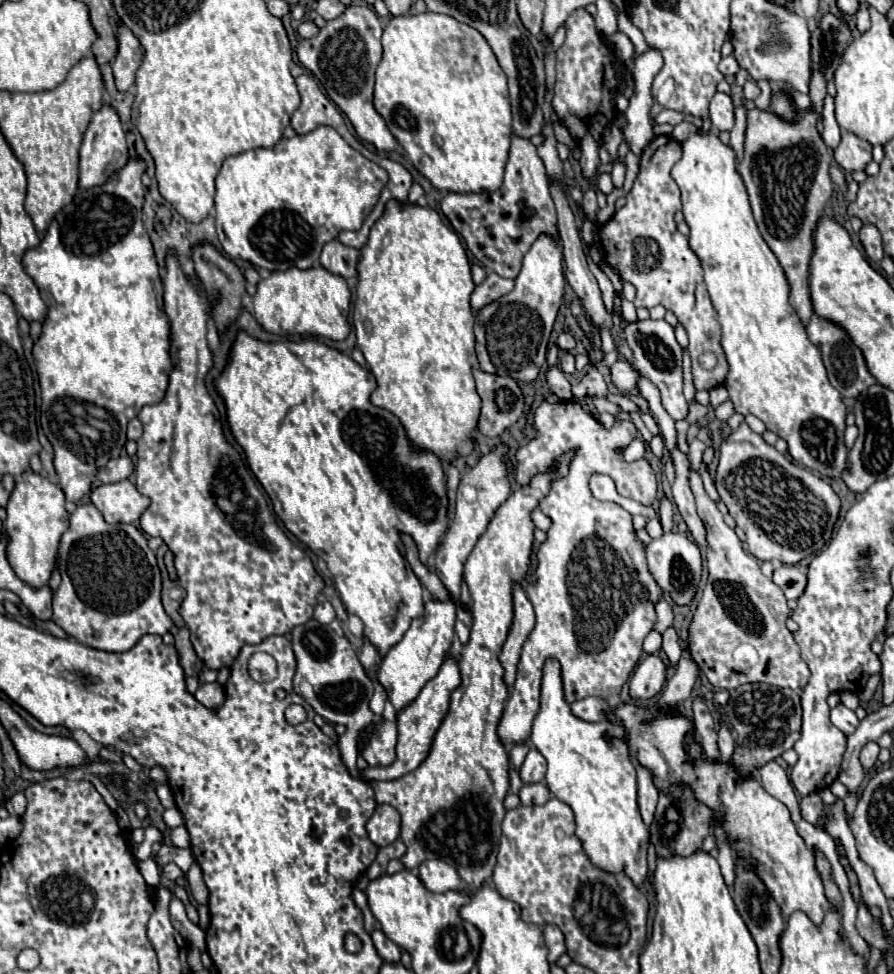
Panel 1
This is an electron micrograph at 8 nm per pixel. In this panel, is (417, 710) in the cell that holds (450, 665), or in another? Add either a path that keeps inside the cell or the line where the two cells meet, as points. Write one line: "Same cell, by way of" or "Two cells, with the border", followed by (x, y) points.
Same cell, by way of (435, 683), (429, 687)

